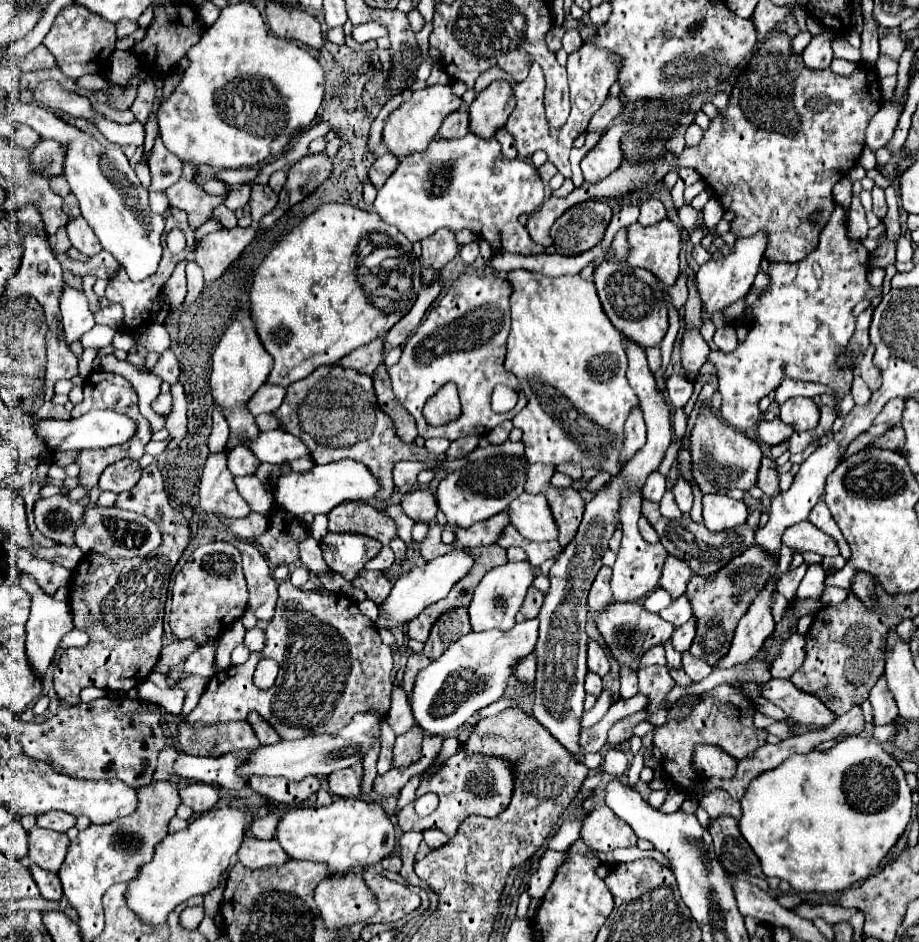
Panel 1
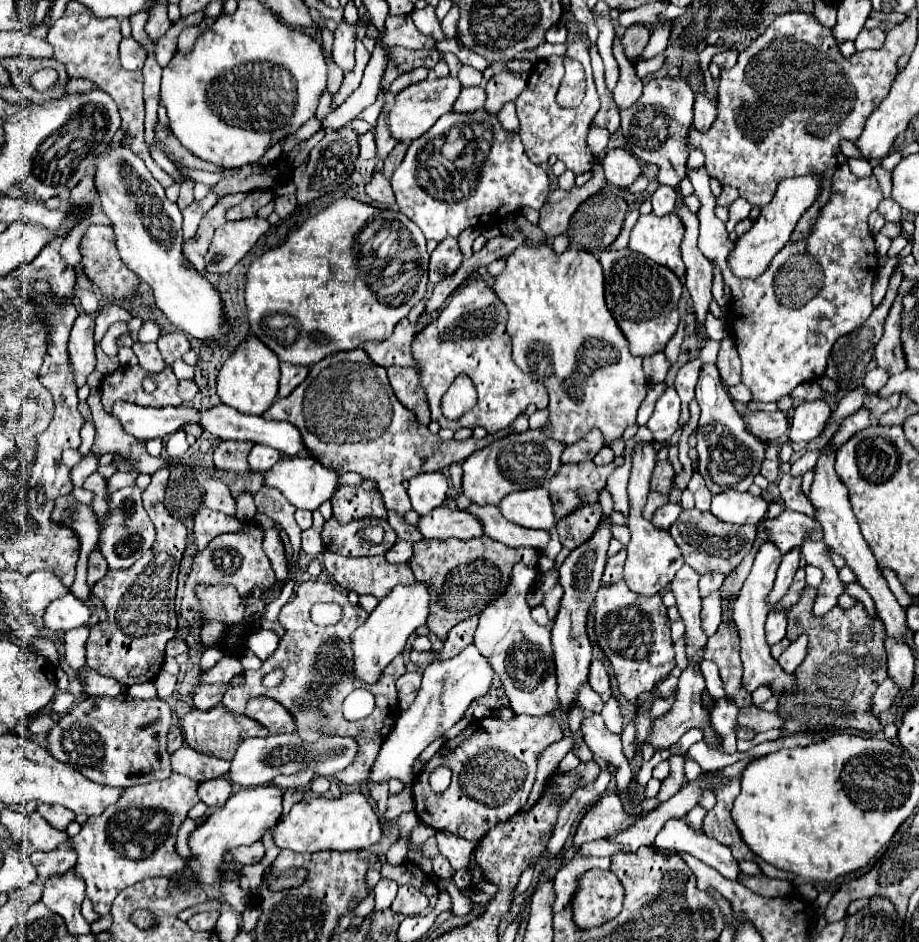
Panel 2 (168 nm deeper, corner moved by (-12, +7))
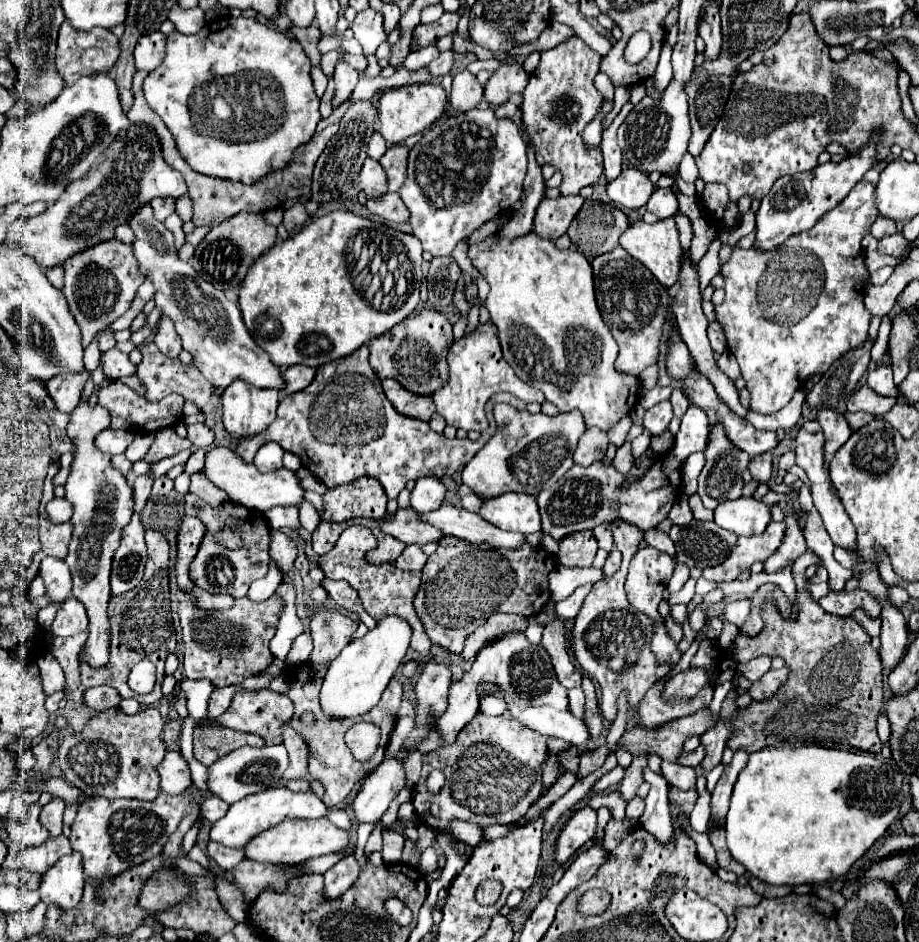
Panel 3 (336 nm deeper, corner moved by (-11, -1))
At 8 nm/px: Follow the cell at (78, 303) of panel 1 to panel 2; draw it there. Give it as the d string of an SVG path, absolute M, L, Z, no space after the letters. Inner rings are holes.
M79 314L71 338L67 342L69 352L69 368L73 370L75 386L83 386L87 376L95 370L95 342L93 342L95 320L89 314Z

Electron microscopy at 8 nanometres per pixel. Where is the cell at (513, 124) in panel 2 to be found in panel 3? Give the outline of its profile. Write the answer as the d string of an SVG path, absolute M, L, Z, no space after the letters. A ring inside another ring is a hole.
M508 100L502 108L496 108L494 114L496 114L498 118L510 118L510 120L514 120L516 114L518 114L518 106L516 106L512 100Z

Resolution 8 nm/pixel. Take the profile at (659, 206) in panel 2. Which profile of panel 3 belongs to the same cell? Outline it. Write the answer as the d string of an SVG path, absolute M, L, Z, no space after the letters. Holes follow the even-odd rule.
M656 188L646 206L648 212L656 214L662 220L662 218L670 218L678 210L678 200L670 188Z

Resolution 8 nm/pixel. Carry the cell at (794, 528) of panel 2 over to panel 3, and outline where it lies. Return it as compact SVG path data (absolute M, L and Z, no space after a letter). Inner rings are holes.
M770 522L764 534L752 538L738 538L736 550L732 550L732 558L714 568L704 568L704 578L714 582L732 582L744 570L750 570L754 562L766 562L784 542L786 524Z

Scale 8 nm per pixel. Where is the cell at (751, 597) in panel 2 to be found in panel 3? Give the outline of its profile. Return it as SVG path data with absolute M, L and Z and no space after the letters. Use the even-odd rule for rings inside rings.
M734 600L734 602L728 602L726 604L726 610L724 610L724 616L728 622L736 624L738 628L742 628L742 624L748 620L750 616L750 600Z

